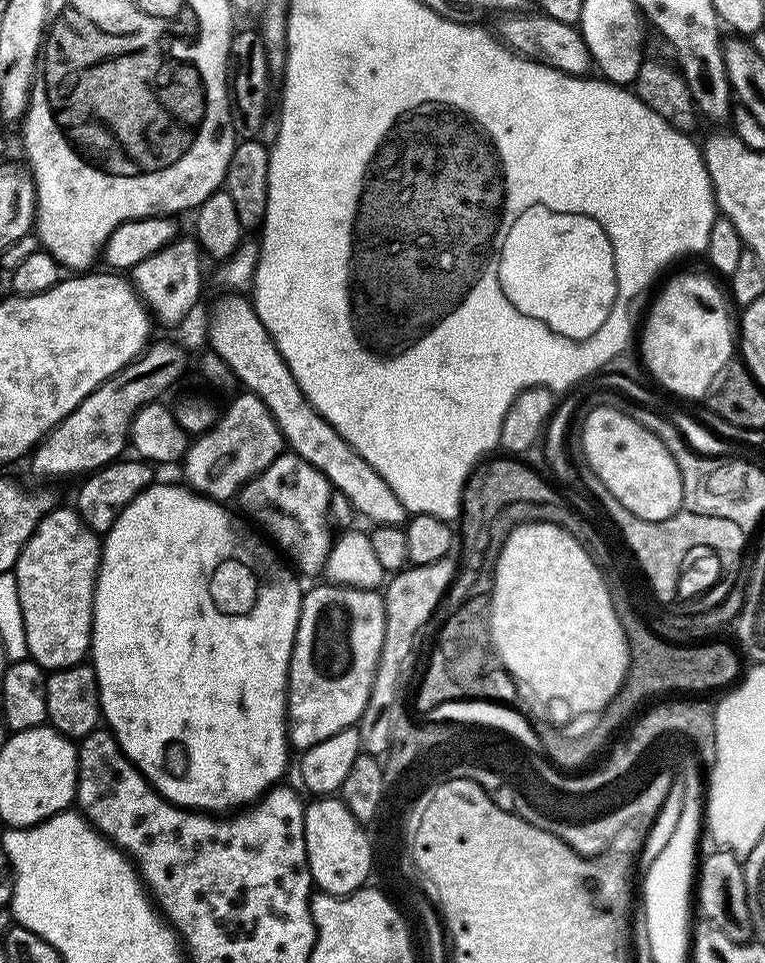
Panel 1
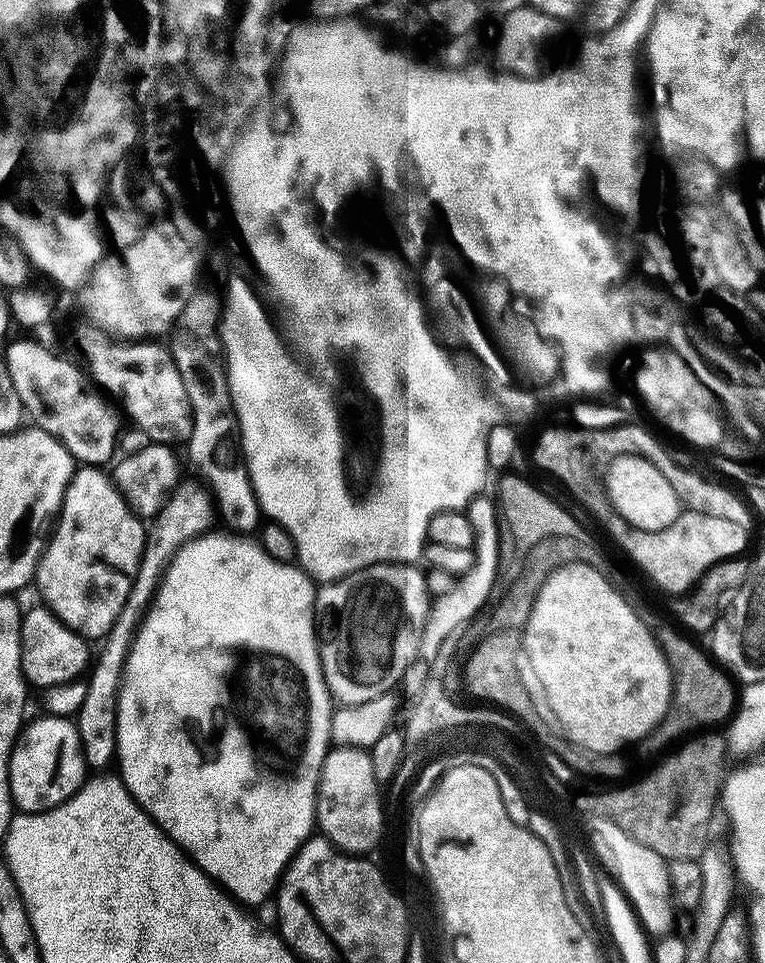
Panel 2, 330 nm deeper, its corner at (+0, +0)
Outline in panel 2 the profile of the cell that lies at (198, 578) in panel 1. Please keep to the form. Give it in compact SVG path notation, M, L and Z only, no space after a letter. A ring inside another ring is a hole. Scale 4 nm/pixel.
M209 530L177 549L168 561L158 587L132 637L116 698L115 759L118 764L120 760L118 775L127 786L128 792L156 821L160 829L183 852L192 857L196 867L202 869L207 876L211 876L219 887L241 905L260 904L268 895L268 899L273 895L285 868L292 861L292 855L313 835L316 787L320 784L320 771L330 751L330 722L334 701L328 693L320 669L320 650L314 619L317 589L312 588L313 577L295 563L283 564L270 558L264 547L247 535L237 534L232 530L216 531Z

